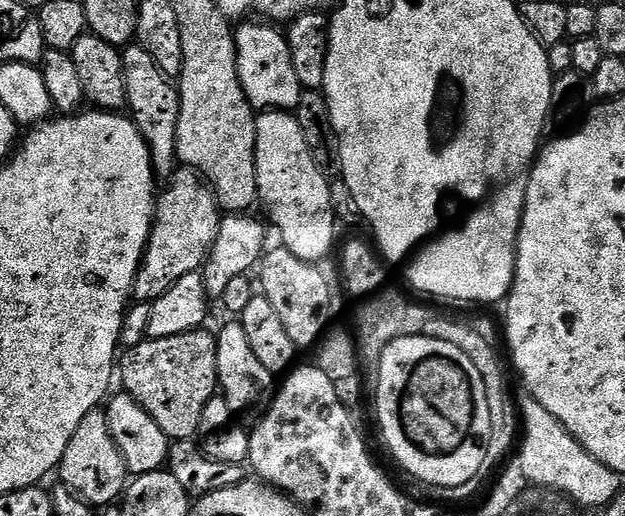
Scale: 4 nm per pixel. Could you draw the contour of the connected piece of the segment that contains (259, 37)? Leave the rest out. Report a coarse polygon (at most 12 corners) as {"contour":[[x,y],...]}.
{"contour":[[238,31],[242,82],[257,112],[299,108],[306,88],[285,32]]}

